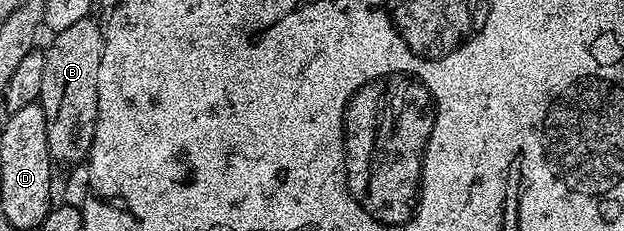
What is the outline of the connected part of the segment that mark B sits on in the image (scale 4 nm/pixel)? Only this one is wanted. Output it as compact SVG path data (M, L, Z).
M86 19L59 31L44 50L43 91L39 103L47 115L47 147L58 166L80 166L93 146L92 130L97 120L99 63L103 59L105 35L100 24Z

